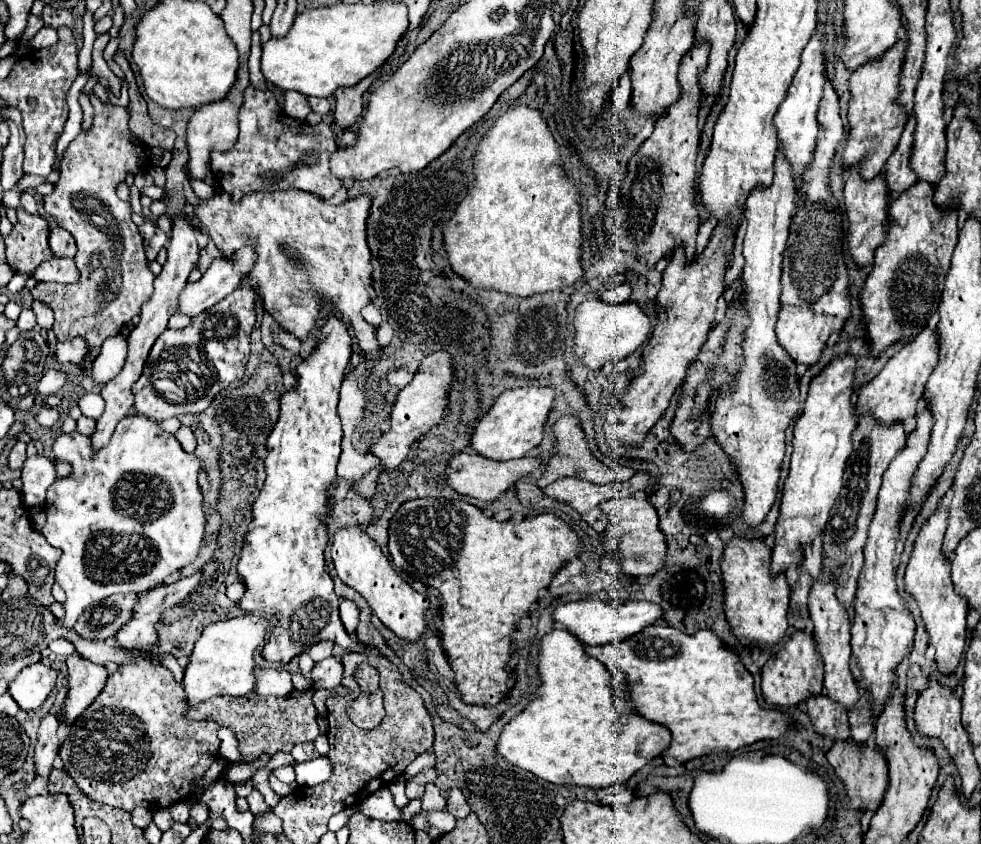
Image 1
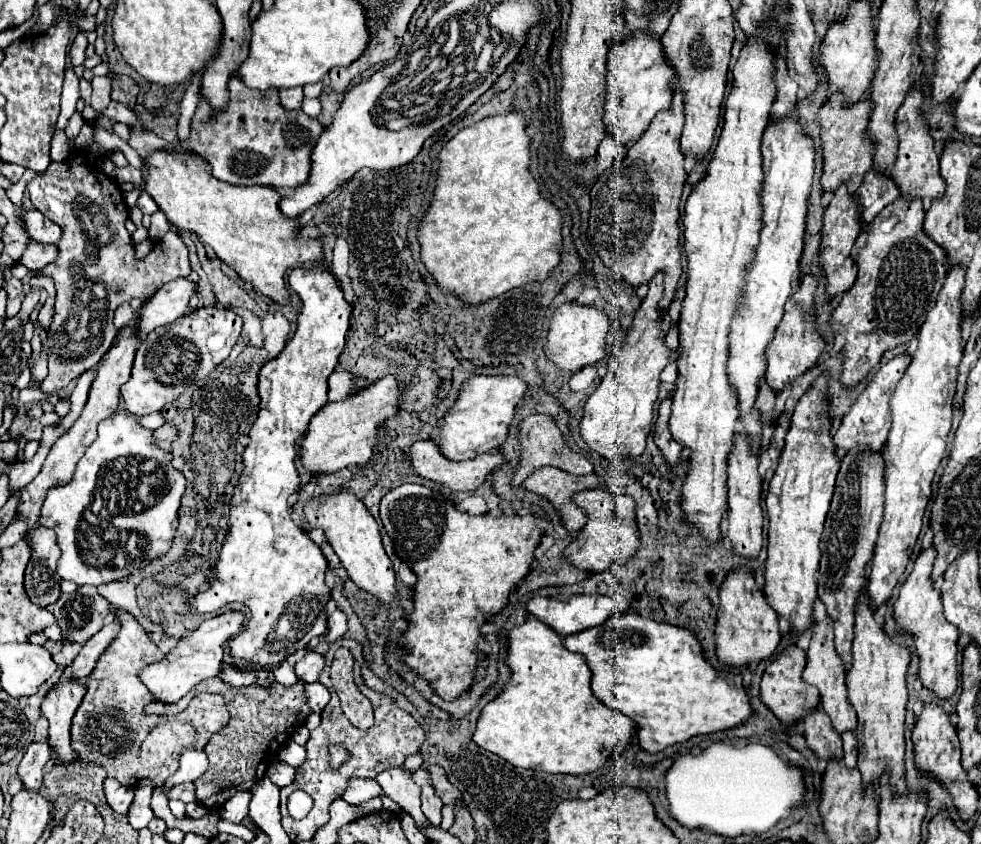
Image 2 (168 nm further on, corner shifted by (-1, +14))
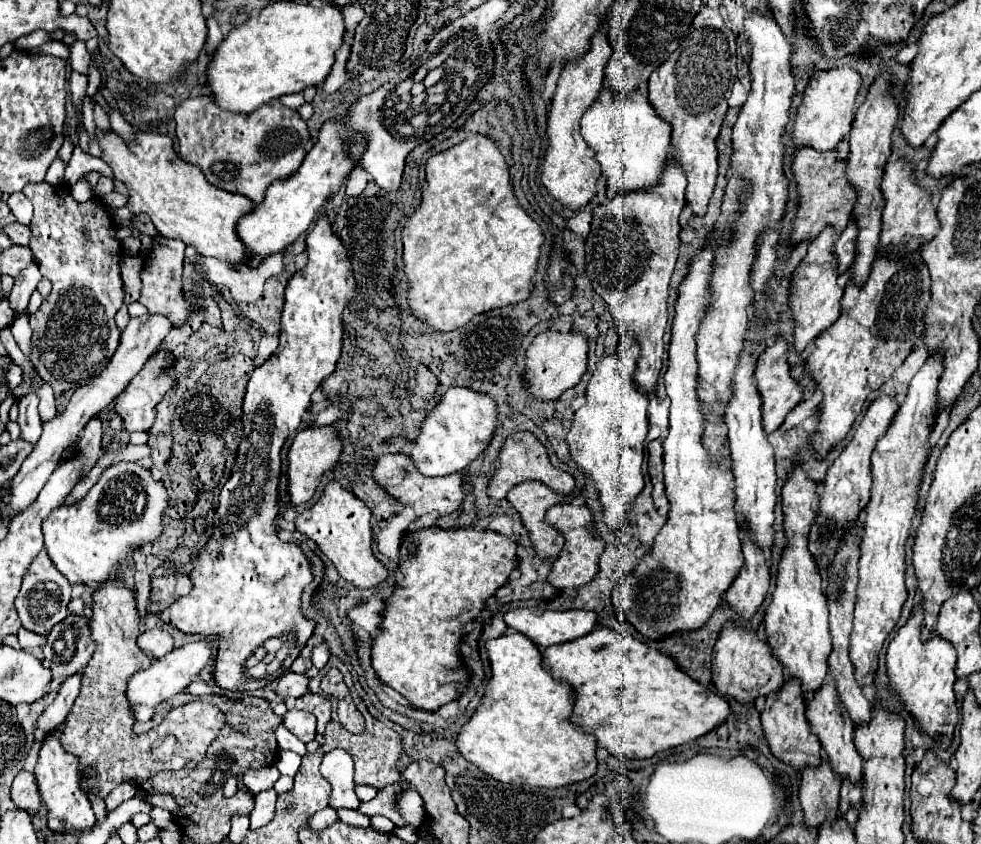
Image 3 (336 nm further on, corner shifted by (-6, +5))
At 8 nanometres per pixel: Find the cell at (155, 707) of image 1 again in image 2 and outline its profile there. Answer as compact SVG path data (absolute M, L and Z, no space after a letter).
M125 610L117 612L117 618L121 620L121 630L113 644L105 650L105 654L99 658L95 670L87 678L87 694L77 708L71 724L71 746L77 750L79 762L97 762L105 768L109 778L115 778L123 786L161 786L169 776L173 776L179 768L179 758L185 750L203 750L209 738L223 728L229 722L229 712L225 708L223 696L221 694L211 694L211 692L201 692L197 694L191 704L187 706L185 712L171 716L171 722L161 724L161 716L155 714L145 714L145 706L153 702L153 694L149 694L149 688L143 686L139 672L141 668L155 664L157 660L163 660L165 654L149 640L147 632L143 626Z

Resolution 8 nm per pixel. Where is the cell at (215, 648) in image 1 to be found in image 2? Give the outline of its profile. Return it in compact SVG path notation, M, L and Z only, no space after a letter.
M229 610L225 614L205 620L195 632L191 632L191 636L179 640L177 648L171 650L161 662L149 664L147 668L141 670L143 684L149 686L149 690L155 694L159 702L177 702L203 680L209 680L221 674L223 656L225 656L229 638L235 638L243 630L243 624L245 624L245 614L235 610Z

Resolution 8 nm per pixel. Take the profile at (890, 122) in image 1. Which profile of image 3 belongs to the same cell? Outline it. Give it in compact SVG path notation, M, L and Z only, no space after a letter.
M802 147L796 151L796 157L792 161L792 173L796 179L800 203L796 217L792 221L792 233L788 239L790 247L816 239L826 227L834 227L834 233L840 235L852 217L856 197L854 197L854 189L846 181L846 173L844 173L846 161L836 161L834 157L836 151L818 153L810 147Z

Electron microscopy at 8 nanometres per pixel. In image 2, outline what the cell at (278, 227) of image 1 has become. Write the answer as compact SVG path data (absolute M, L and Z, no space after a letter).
M159 150L153 152L151 156L145 158L147 168L149 168L149 178L147 178L147 192L153 196L157 202L159 210L165 212L167 220L181 228L199 234L203 244L211 246L215 254L229 266L233 268L249 286L255 286L263 296L271 298L279 306L291 304L291 294L287 288L287 274L295 266L301 264L319 264L323 260L323 242L321 238L309 238L303 234L299 228L299 218L289 218L283 216L279 202L281 202L281 192L273 190L273 186L233 186L227 182L217 180L211 170L209 162L205 162L201 156L191 156L191 154L177 154L177 152L167 152Z

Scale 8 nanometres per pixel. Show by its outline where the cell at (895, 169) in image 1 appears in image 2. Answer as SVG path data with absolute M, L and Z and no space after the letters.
M869 170L861 188L857 190L859 204L863 206L863 226L871 224L873 218L899 194L901 190L897 190L897 182L893 182L889 174L873 174L873 170Z

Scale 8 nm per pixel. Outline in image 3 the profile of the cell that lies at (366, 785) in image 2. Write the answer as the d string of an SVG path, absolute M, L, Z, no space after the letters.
M334 749L326 753L320 771L332 785L332 809L356 809L360 805L360 799L354 793L354 762L346 751Z

